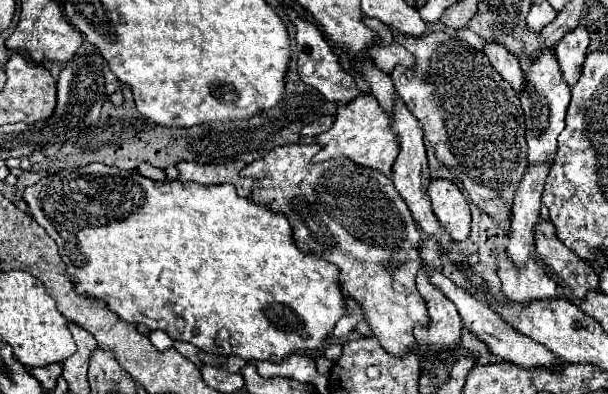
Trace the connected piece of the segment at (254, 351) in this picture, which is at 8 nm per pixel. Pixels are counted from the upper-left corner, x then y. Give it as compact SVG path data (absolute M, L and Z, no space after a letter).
M91 163L77 169L61 169L39 179L35 185L23 189L23 201L29 207L29 215L49 233L49 237L59 245L59 255L65 263L65 275L73 281L75 291L85 297L93 297L95 301L105 301L105 305L127 323L143 323L151 331L161 329L169 333L169 337L187 341L201 351L209 353L231 353L243 359L253 361L271 361L281 363L287 355L297 351L313 351L321 349L325 337L333 331L337 317L345 313L345 299L341 293L341 285L337 285L339 271L335 265L325 263L317 255L305 255L293 243L291 227L283 213L273 213L269 207L257 205L251 199L243 199L235 193L233 185L199 185L191 181L151 181L141 177L137 171L121 171L117 167L109 167L105 163Z

